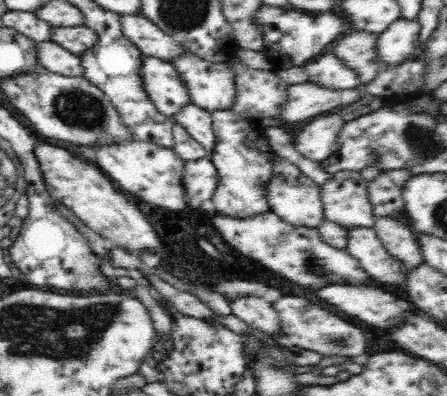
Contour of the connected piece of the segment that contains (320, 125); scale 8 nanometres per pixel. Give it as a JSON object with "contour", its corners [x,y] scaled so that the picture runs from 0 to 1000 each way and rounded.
{"contour":[[[754,275],[749,285],[709,288],[669,326],[669,336],[660,346],[658,376],[691,404],[725,412],[745,399],[767,374],[763,336],[772,313],[772,295],[767,295],[763,275]]]}

